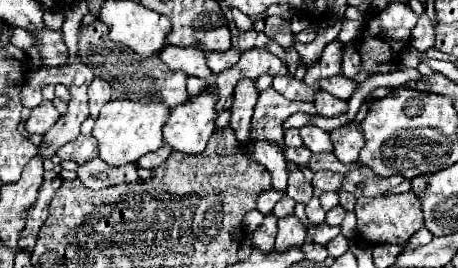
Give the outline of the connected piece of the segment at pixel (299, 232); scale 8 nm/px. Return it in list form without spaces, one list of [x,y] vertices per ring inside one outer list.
[[[297,216],[279,218],[279,232],[277,232],[277,250],[287,250],[291,246],[301,246],[305,240],[305,226]]]

